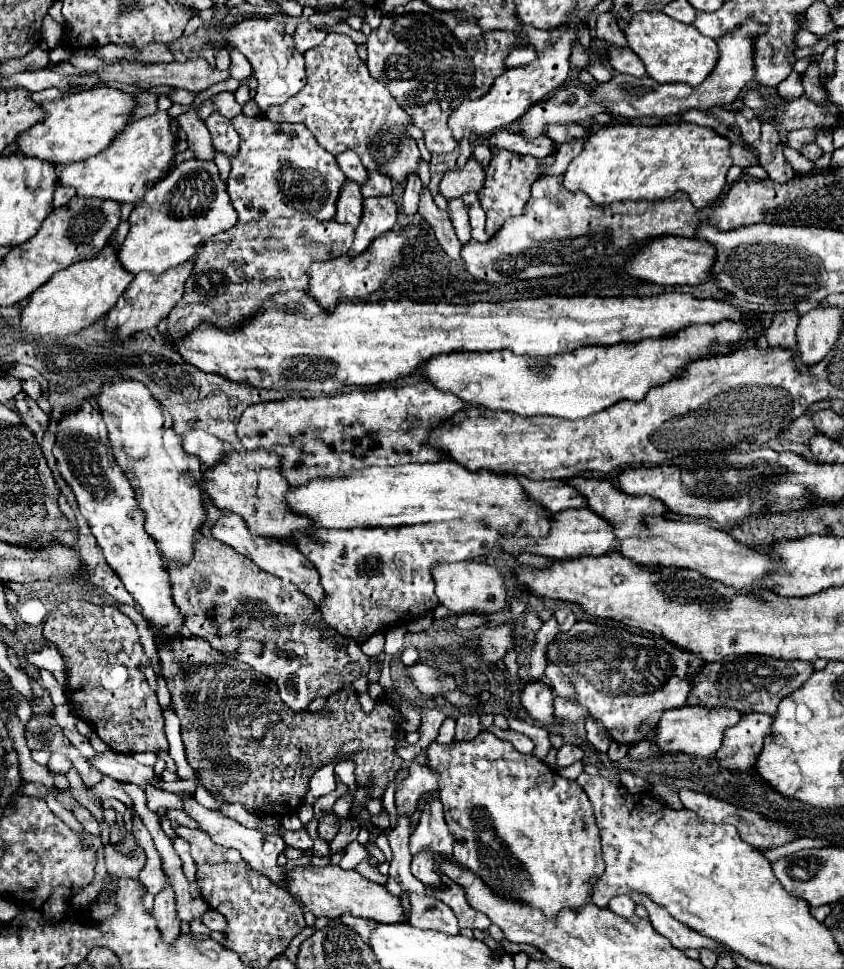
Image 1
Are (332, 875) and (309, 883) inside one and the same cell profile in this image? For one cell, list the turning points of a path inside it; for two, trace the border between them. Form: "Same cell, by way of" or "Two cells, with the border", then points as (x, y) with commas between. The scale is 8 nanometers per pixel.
Same cell, by way of (320, 880)

